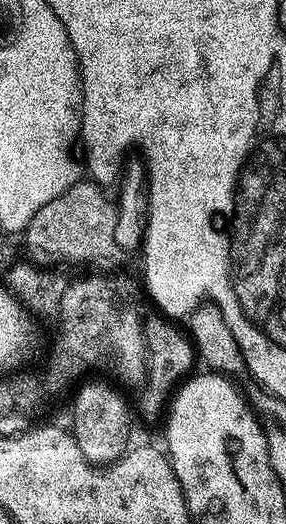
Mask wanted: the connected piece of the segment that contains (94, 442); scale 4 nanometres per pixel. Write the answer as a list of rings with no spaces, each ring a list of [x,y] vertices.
[[[90,380],[80,383],[77,388],[79,393],[76,394],[75,405],[71,408],[71,416],[75,419],[73,435],[77,446],[81,446],[81,454],[85,454],[89,463],[106,466],[115,463],[132,443],[131,412],[127,409],[127,400],[118,387],[107,382],[102,384],[99,380]]]

